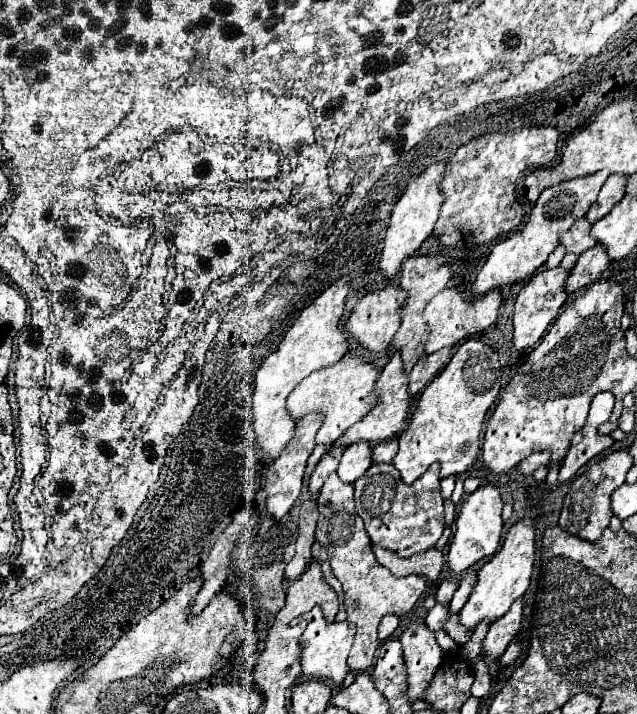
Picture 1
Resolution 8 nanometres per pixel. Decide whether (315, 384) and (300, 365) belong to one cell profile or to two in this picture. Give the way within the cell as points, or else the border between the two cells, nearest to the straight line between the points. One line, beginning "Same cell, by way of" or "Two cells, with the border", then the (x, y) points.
Two cells, with the border (296, 421), (290, 419), (289, 413), (286, 411), (286, 397), (307, 376), (323, 368), (333, 366), (333, 364), (339, 362), (346, 355)

